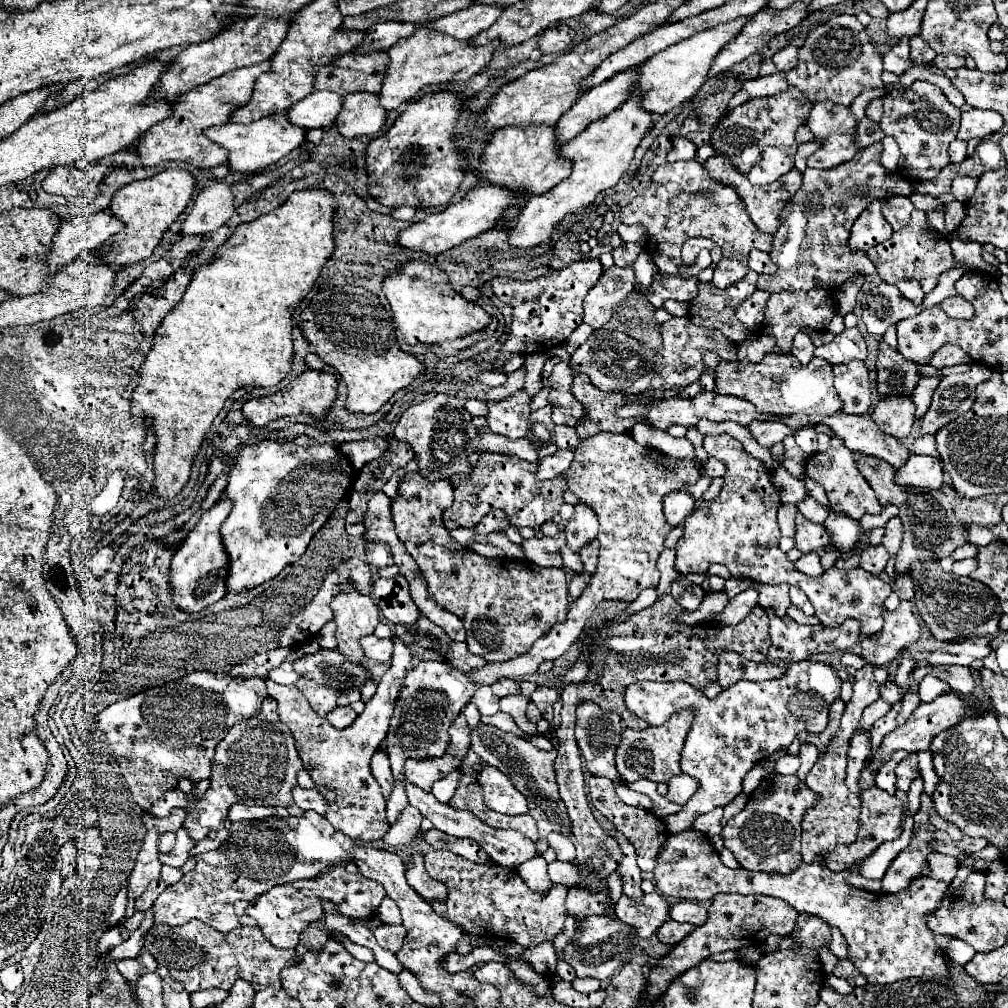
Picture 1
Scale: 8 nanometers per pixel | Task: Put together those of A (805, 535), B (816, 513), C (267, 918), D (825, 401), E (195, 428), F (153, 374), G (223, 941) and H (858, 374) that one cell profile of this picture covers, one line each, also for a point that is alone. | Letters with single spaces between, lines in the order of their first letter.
A
B
C
D
E F
G
H

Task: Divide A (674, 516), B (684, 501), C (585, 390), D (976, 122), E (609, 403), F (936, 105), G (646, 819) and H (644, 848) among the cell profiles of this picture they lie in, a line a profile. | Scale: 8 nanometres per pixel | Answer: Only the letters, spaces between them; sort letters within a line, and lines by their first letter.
A B
C E
D
F
G H

